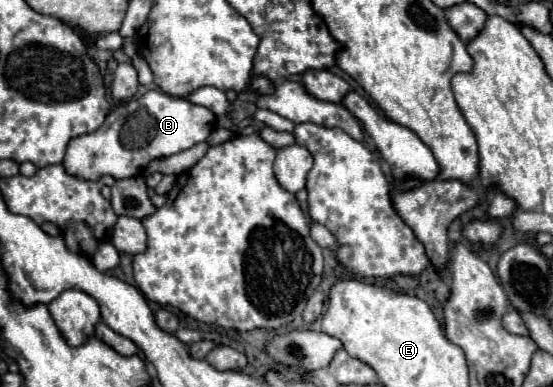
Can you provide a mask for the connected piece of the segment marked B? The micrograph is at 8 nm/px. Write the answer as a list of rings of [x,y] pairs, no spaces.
[[[147,91],[139,99],[119,103],[97,131],[87,133],[85,137],[75,137],[69,143],[63,165],[69,169],[69,173],[77,173],[77,177],[89,177],[91,181],[103,175],[129,179],[141,175],[153,159],[169,157],[207,141],[213,129],[215,115],[211,109],[171,97],[163,91]]]

